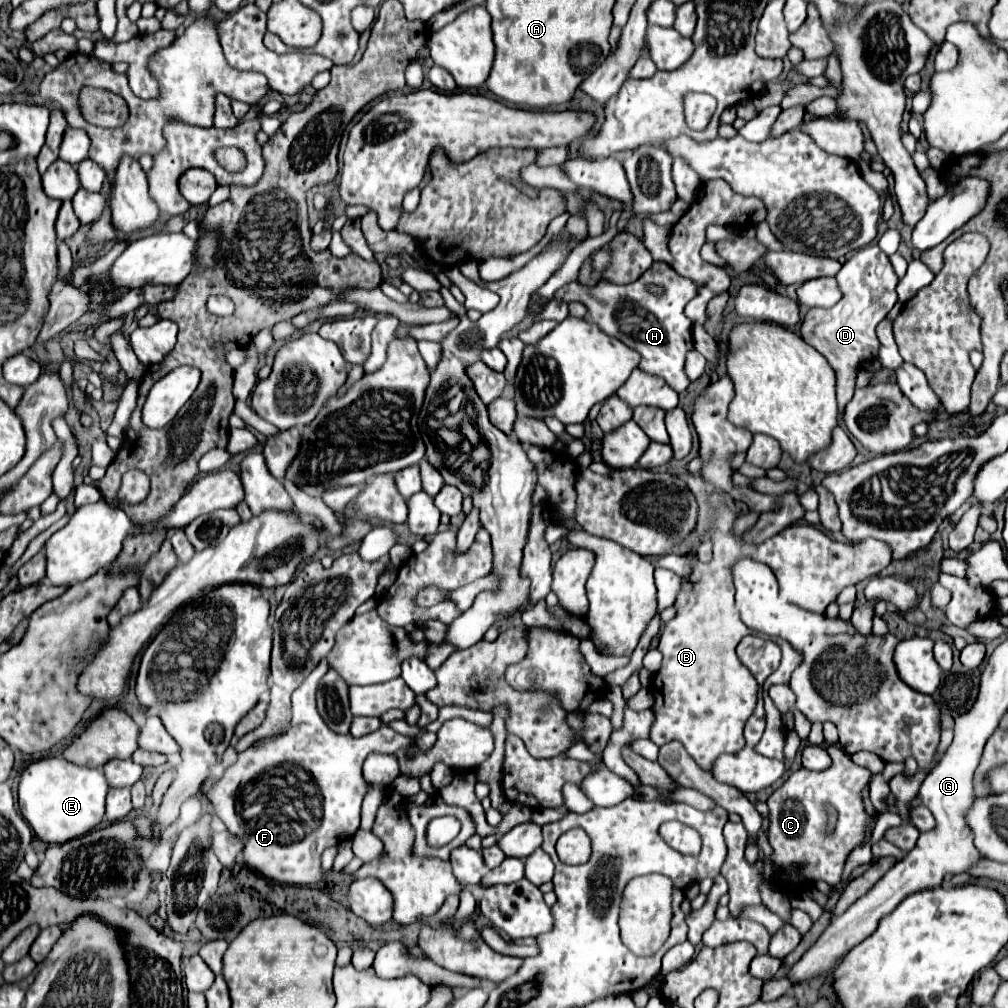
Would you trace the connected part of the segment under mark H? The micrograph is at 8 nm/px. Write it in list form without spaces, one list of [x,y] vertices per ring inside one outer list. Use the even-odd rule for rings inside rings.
[[[654,262],[652,268],[648,268],[636,282],[620,286],[608,280],[600,280],[594,288],[586,288],[578,282],[572,282],[560,288],[554,298],[564,302],[584,302],[590,312],[590,320],[596,322],[602,332],[620,338],[620,342],[624,342],[642,356],[638,364],[640,370],[660,376],[676,392],[684,392],[690,386],[690,380],[684,372],[684,360],[694,346],[692,322],[686,318],[684,306],[694,296],[696,286],[688,278],[676,274],[666,262]],[[648,286],[660,286],[662,294],[652,294]]]

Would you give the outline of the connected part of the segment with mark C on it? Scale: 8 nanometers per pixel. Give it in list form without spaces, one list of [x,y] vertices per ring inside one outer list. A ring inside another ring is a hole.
[[[828,746],[832,768],[824,772],[796,770],[788,776],[788,780],[768,798],[768,834],[770,846],[774,854],[766,856],[778,868],[776,886],[786,894],[804,892],[810,882],[824,880],[830,886],[836,886],[846,856],[866,840],[866,828],[874,822],[874,818],[864,808],[862,790],[870,780],[870,770],[856,766],[850,756],[840,750],[840,746]],[[828,806],[836,810],[836,828],[826,834],[828,824]],[[798,864],[798,868],[792,868]],[[792,888],[792,892],[790,892]]]

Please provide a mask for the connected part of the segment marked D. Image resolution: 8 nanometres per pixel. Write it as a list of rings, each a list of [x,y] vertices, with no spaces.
[[[870,244],[866,248],[860,248],[852,258],[846,260],[842,270],[836,274],[836,280],[844,298],[832,308],[810,308],[810,312],[804,316],[800,332],[802,338],[820,354],[824,354],[828,364],[834,368],[838,406],[840,410],[844,410],[844,406],[854,394],[856,368],[862,362],[874,360],[878,356],[880,342],[876,336],[876,326],[898,302],[898,276],[888,256],[876,244]]]

